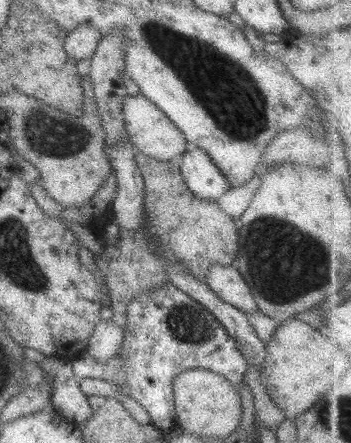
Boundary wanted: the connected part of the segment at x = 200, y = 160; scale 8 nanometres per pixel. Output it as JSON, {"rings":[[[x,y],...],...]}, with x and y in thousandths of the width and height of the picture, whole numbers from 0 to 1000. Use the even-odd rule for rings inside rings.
{"rings":[[[536,330],[507,357],[513,393],[533,427],[558,445],[593,456],[618,447],[655,420],[624,379],[601,366],[595,350],[561,332]]]}

